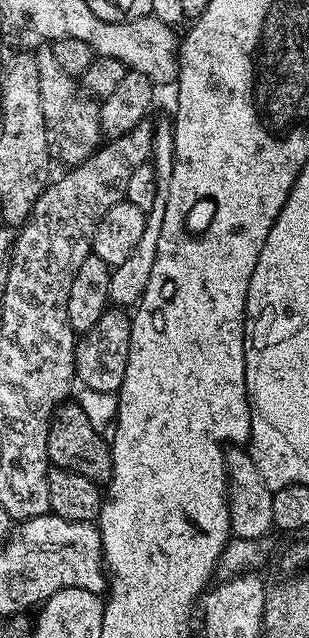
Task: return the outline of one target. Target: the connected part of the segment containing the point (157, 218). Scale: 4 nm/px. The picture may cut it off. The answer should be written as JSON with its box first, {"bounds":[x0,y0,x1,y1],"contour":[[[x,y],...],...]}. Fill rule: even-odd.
{"bounds":[109,119,175,307],"contour":[[[172,119],[156,121],[153,130],[153,147],[151,163],[156,174],[155,206],[146,213],[143,235],[131,252],[129,259],[112,269],[111,286],[109,287],[109,299],[118,307],[130,307],[136,305],[143,293],[146,292],[147,283],[151,278],[151,269],[154,266],[158,254],[159,233],[163,226],[163,215],[166,209],[167,190],[171,182],[171,170],[173,169],[173,155],[175,154],[175,134],[173,133]]]}

